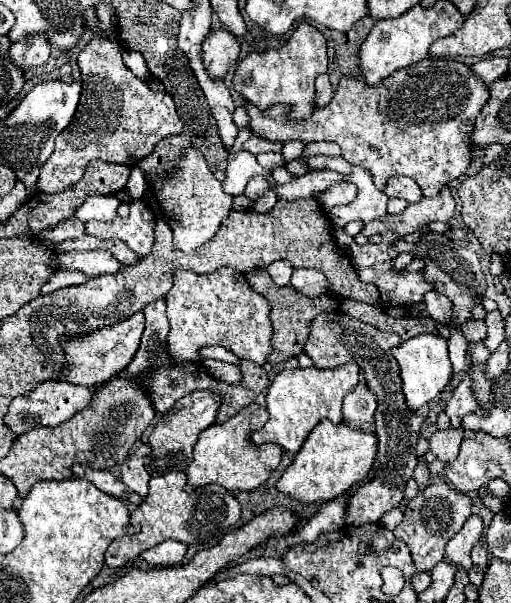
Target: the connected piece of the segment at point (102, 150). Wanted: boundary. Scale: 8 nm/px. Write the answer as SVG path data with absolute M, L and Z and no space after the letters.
M105 36L93 38L77 56L81 70L81 100L75 112L75 120L61 132L55 152L43 164L37 188L41 192L63 192L71 184L79 182L85 166L91 160L103 160L113 164L133 166L153 152L153 146L165 138L181 132L183 122L175 110L175 102L165 92L155 92L147 82L133 76L133 72L121 60L121 46Z

